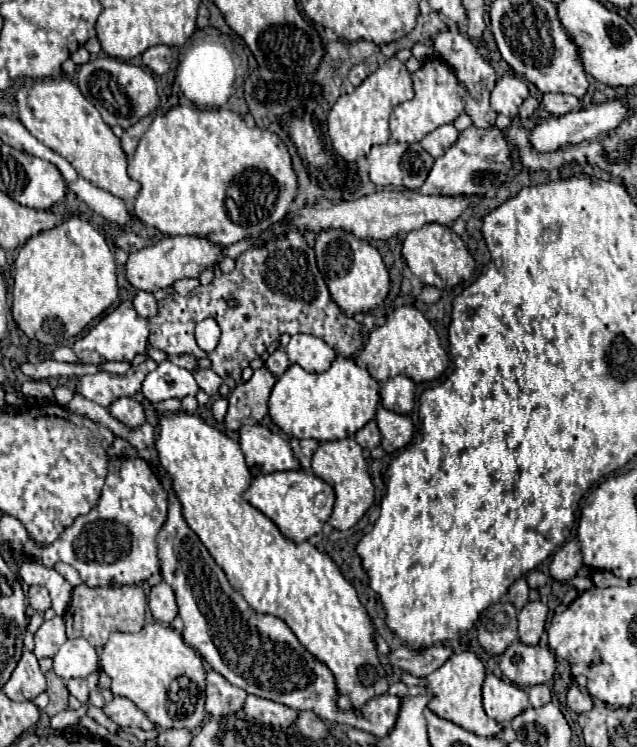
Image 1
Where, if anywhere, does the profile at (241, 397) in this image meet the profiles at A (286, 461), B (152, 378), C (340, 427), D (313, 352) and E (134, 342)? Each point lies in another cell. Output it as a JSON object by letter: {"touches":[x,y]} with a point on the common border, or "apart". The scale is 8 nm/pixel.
{"A":{"touches":[248,424]},"B":"apart","C":{"touches":[269,396]},"D":"apart","E":"apart"}

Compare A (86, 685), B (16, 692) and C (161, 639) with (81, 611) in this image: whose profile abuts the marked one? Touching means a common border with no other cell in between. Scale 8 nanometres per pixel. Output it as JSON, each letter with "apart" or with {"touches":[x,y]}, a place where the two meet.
{"A":"apart","B":"apart","C":{"touches":[121,631]}}

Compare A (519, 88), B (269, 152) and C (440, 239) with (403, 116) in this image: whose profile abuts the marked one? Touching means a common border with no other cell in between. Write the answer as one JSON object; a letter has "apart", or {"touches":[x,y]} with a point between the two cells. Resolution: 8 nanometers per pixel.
{"A":"apart","B":"apart","C":"apart"}

